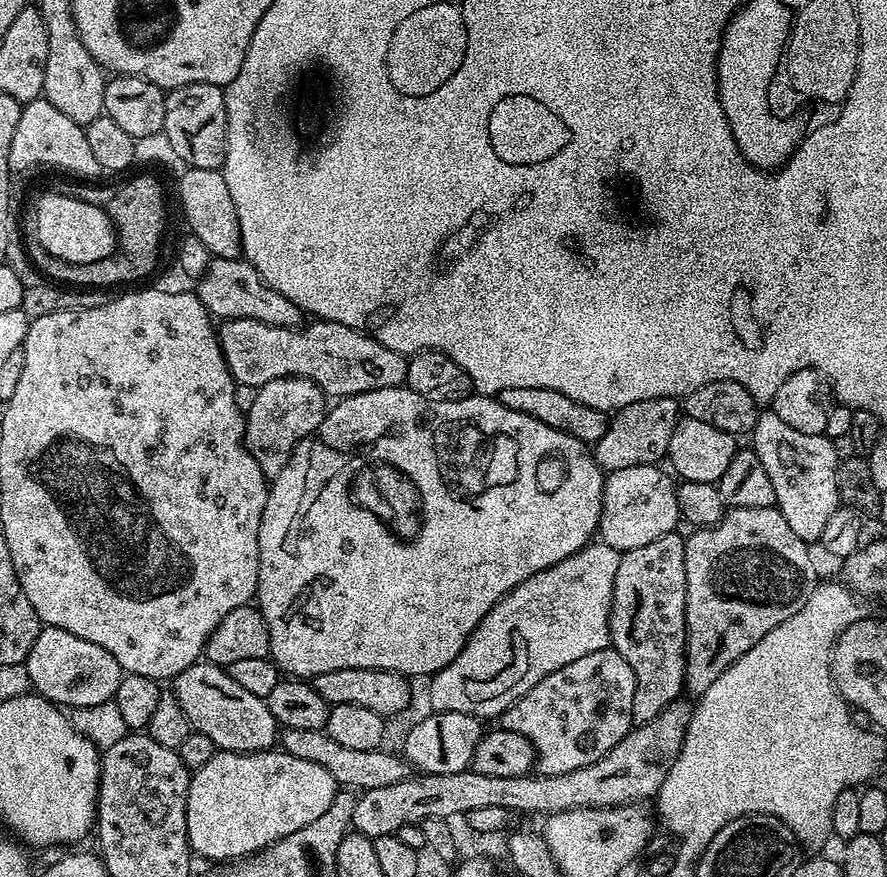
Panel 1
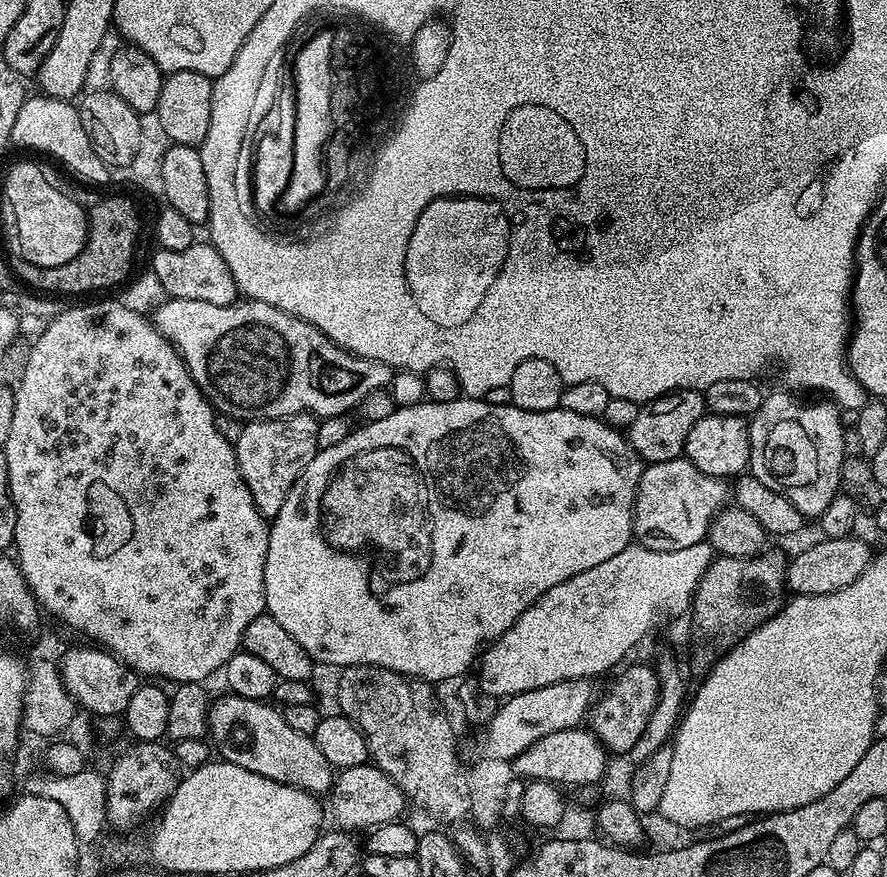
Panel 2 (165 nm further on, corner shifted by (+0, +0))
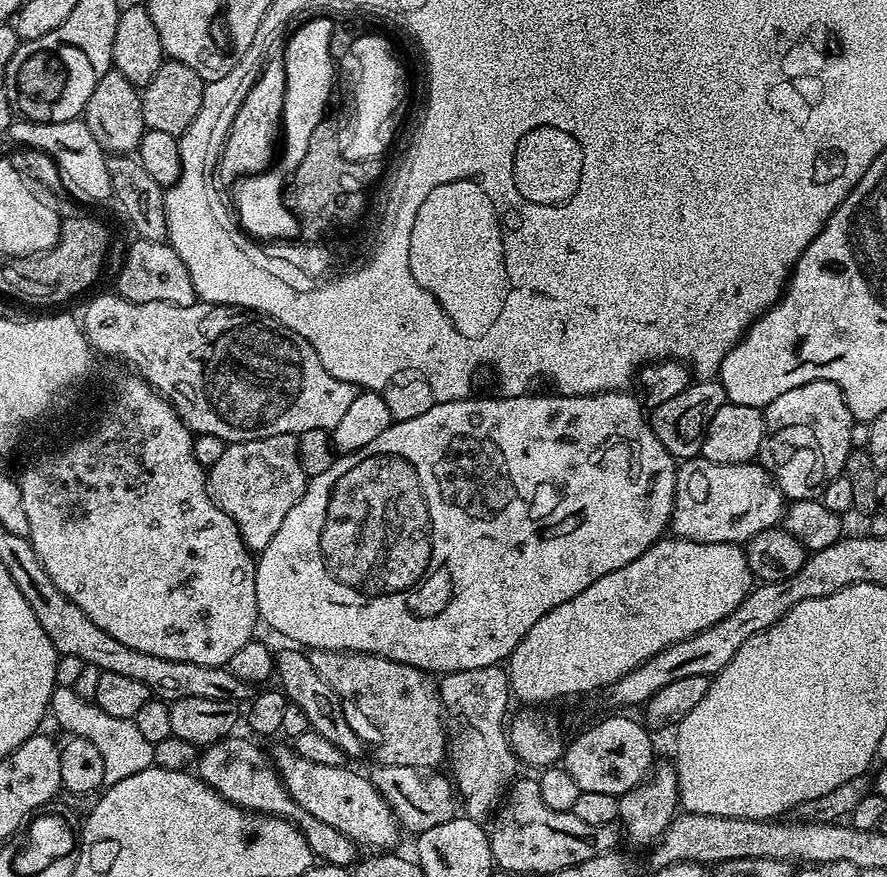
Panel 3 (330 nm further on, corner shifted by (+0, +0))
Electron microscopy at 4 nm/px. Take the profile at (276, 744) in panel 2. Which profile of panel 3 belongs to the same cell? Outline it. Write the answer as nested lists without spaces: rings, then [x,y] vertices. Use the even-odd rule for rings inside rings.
[[[292,746],[274,752],[274,763],[294,802],[298,802],[302,810],[314,814],[318,822],[326,822],[326,826],[334,826],[334,830],[342,830],[342,834],[346,834],[356,845],[364,847],[365,844],[368,850],[392,850],[397,847],[396,839],[402,836],[402,829],[396,823],[396,815],[393,814],[392,807],[382,798],[382,794],[378,794],[378,790],[367,775],[359,776],[358,773],[351,772],[351,767],[348,766],[342,768],[318,766],[318,762],[309,762],[306,758],[302,758],[302,754],[298,754]]]

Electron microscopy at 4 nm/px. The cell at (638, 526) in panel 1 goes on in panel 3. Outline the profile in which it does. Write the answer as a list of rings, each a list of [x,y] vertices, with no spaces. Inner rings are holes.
[[[703,458],[686,460],[676,470],[670,528],[682,540],[743,545],[754,534],[777,527],[783,521],[785,507],[784,493],[759,462],[719,464]]]

